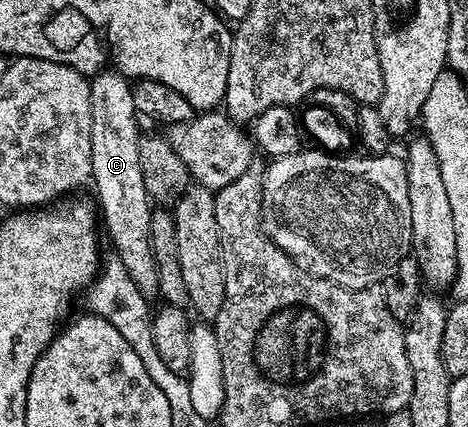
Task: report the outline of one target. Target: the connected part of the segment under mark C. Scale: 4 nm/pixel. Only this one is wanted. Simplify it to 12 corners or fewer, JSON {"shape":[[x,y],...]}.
{"shape":[[131,83],[91,86],[91,170],[117,257],[158,293]]}

